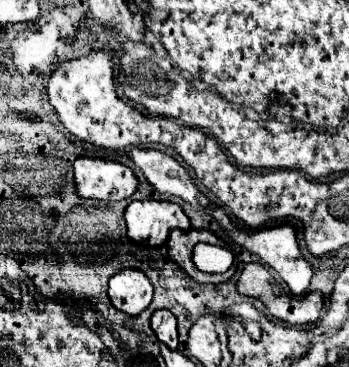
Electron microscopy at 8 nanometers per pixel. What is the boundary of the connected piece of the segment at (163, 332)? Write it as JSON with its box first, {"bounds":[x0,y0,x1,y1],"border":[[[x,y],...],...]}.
{"bounds":[152,310,178,350],"border":[[[156,310],[152,314],[152,330],[156,332],[158,340],[168,344],[168,348],[176,350],[178,346],[178,330],[176,330],[176,316],[168,310]]]}

